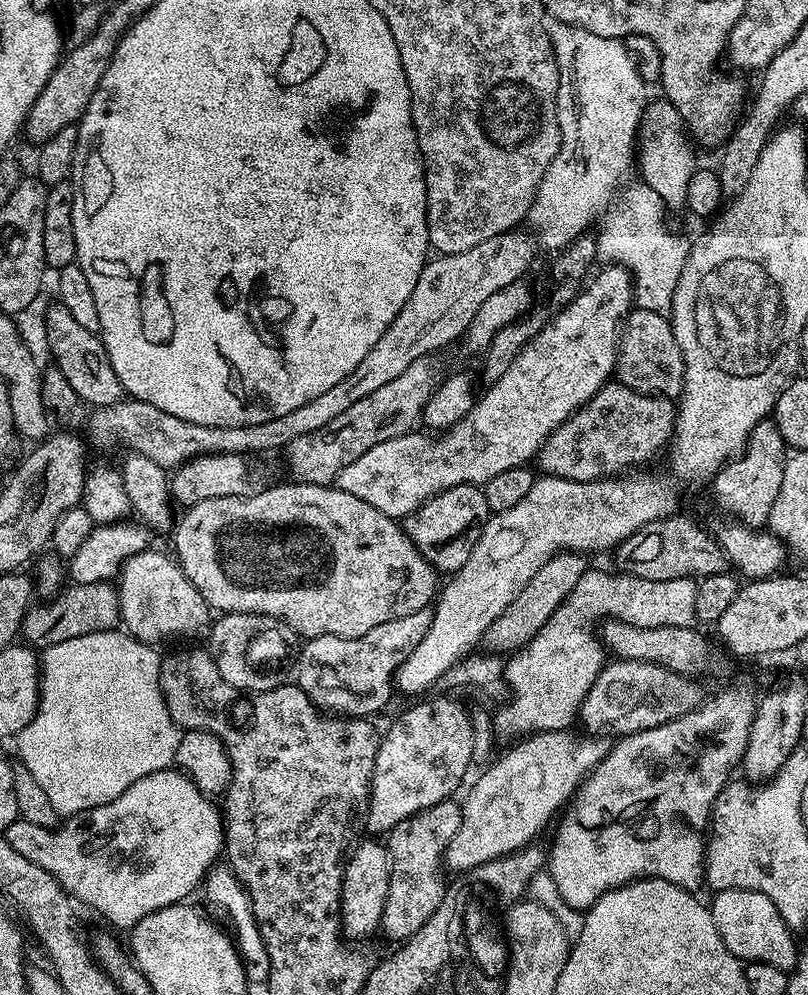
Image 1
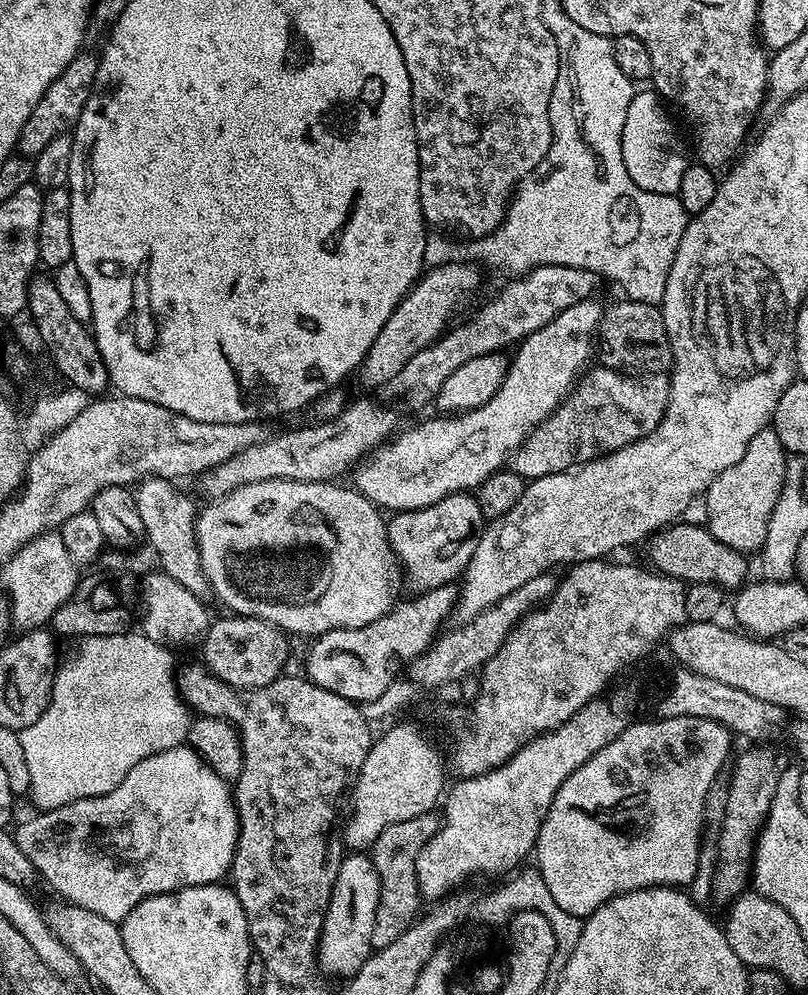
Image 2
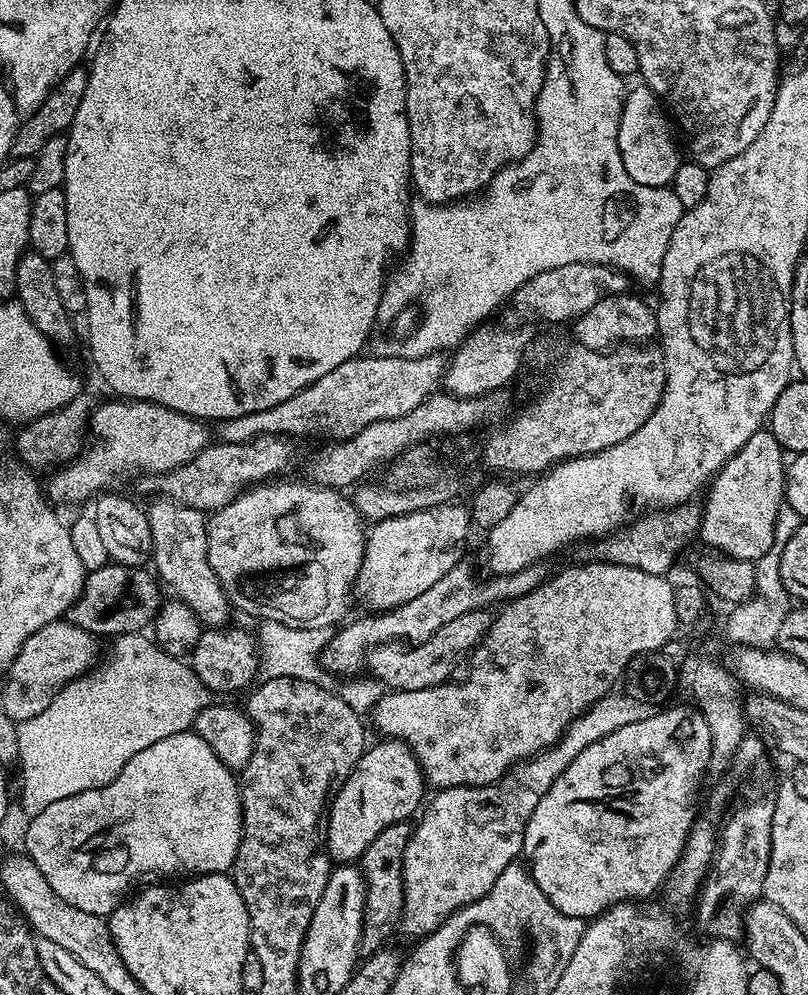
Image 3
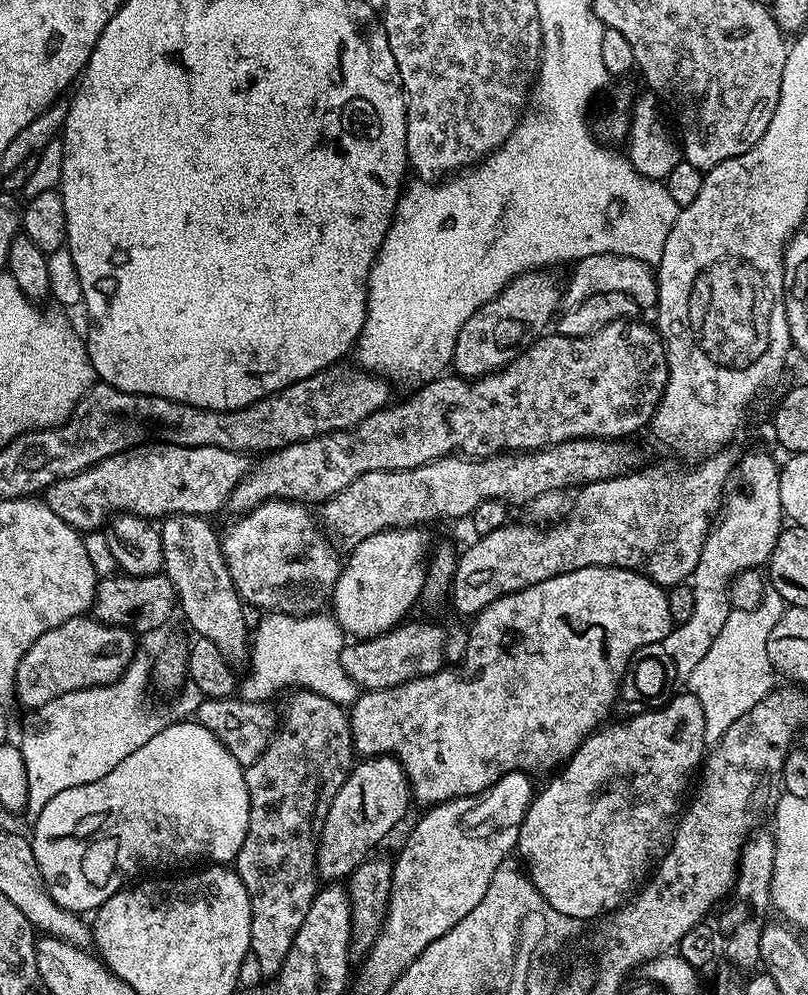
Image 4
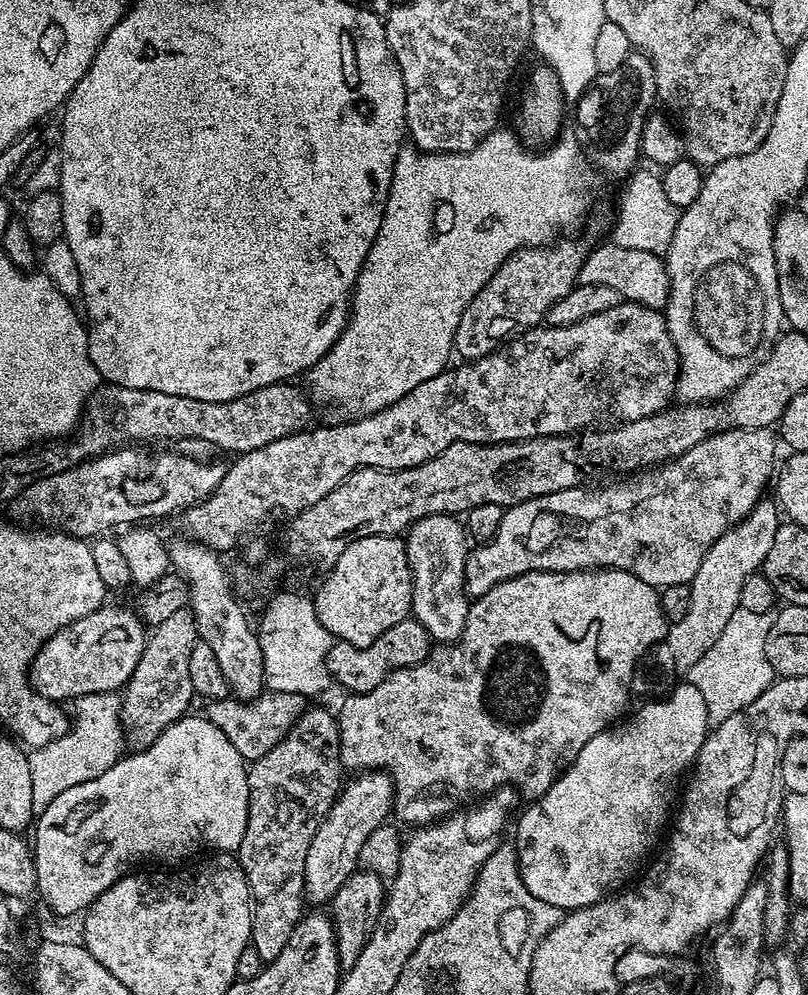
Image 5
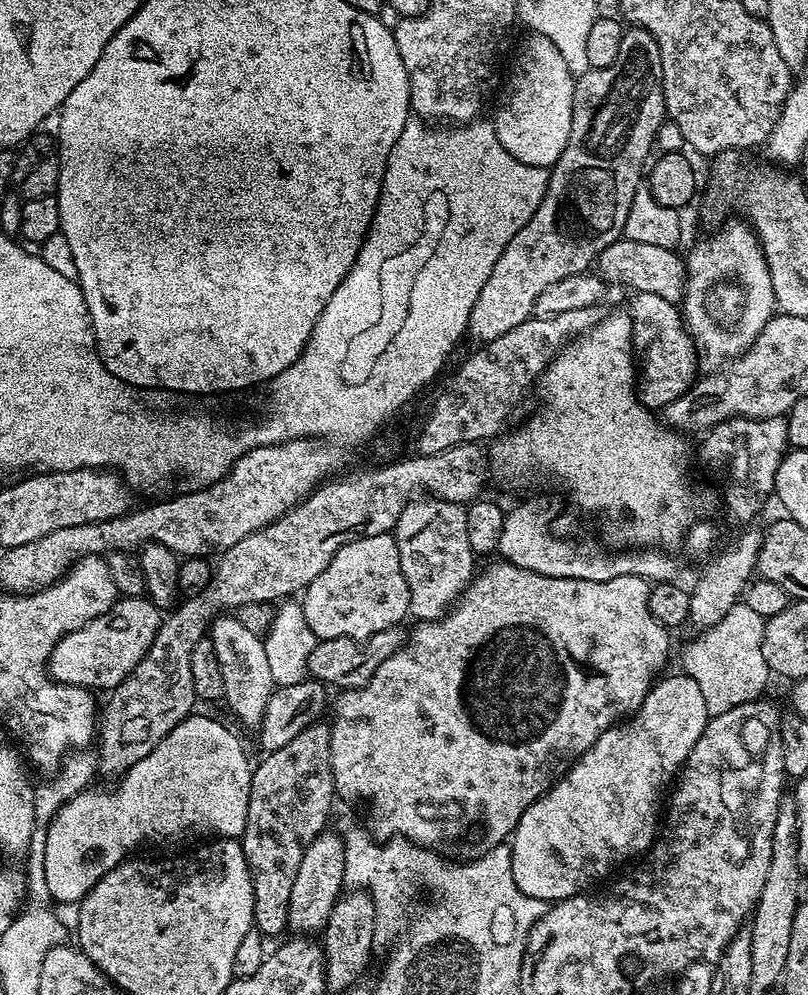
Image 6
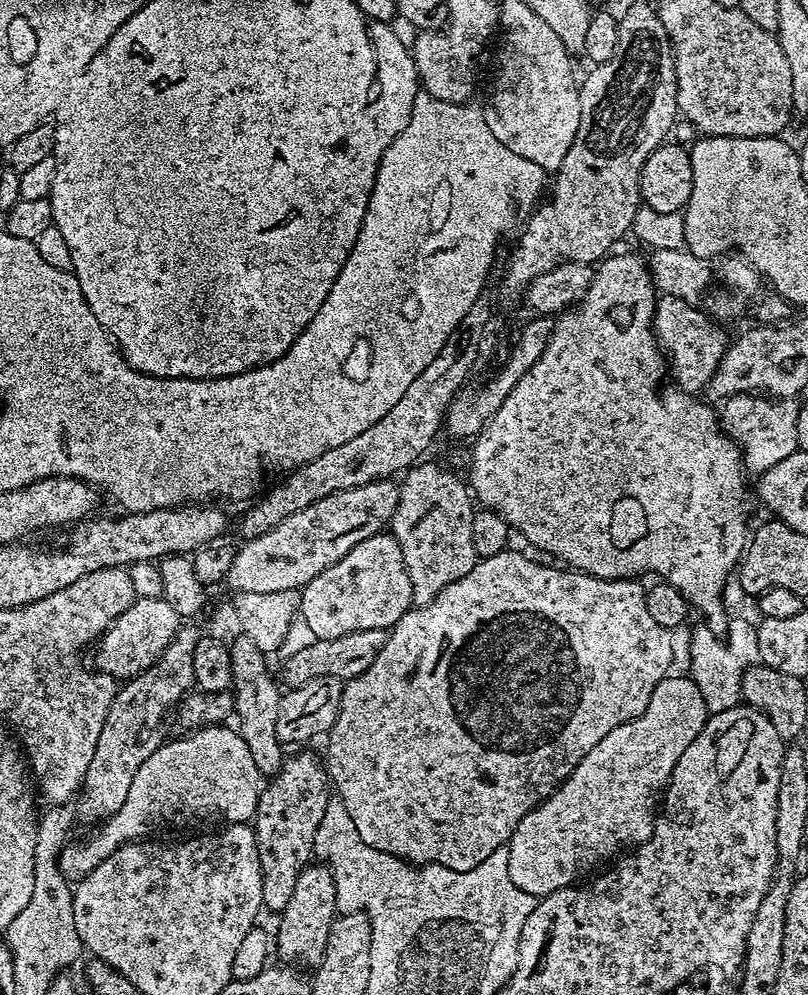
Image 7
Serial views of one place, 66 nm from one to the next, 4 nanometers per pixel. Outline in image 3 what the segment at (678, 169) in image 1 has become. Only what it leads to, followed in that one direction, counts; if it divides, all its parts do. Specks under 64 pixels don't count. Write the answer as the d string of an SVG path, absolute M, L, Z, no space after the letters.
M637 84L625 93L622 114L619 118L619 153L630 178L638 185L662 188L671 185L674 174L680 169L682 157L676 144L676 130L663 101L645 84Z

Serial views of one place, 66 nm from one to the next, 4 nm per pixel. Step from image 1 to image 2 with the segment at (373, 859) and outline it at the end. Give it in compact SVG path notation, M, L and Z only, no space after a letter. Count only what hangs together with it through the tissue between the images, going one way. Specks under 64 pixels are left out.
M356 850L340 861L338 878L334 878L332 897L322 922L320 944L316 948L316 963L319 971L328 976L352 977L372 955L374 914L378 910L380 883L378 870L374 870L371 855Z

